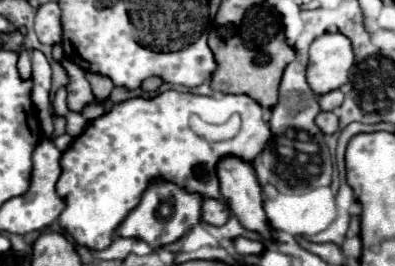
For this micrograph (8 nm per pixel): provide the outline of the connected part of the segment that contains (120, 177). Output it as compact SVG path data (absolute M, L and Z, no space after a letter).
M167 89L151 99L131 97L119 101L111 111L89 121L85 131L73 139L61 157L61 175L57 181L57 193L65 199L65 209L59 215L61 231L71 235L81 247L109 247L117 225L139 205L141 195L153 181L171 181L189 193L199 193L203 199L219 199L219 161L239 157L245 163L253 163L271 139L269 125L257 101L247 95L223 95L223 101L239 103L243 119L239 135L225 143L203 141L189 129L193 93L179 93L175 89Z

